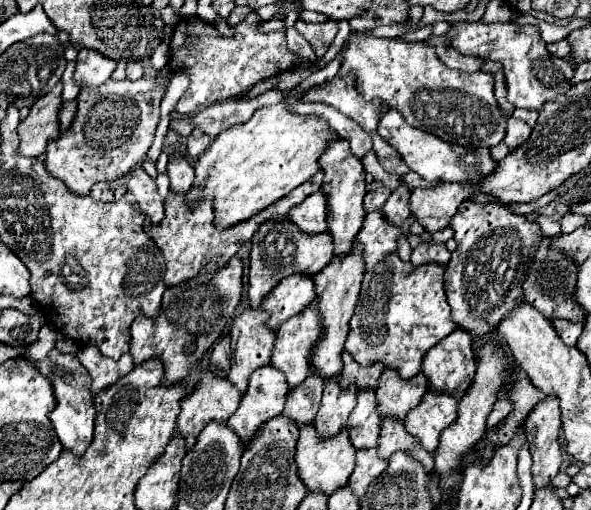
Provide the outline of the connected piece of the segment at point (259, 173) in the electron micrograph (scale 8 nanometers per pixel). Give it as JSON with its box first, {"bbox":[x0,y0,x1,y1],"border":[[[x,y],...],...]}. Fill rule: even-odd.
{"bbox":[186,89,340,229],"border":[[[306,89],[286,101],[280,101],[278,105],[254,111],[246,123],[224,129],[200,155],[194,167],[196,181],[186,195],[190,201],[196,201],[200,195],[214,195],[218,229],[228,229],[246,221],[320,171],[320,155],[340,137],[322,117],[296,115],[290,111],[294,103],[302,101],[304,93]],[[200,183],[206,185],[200,187]]]}

